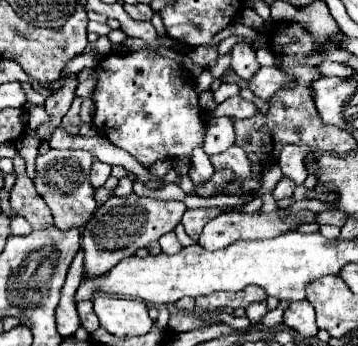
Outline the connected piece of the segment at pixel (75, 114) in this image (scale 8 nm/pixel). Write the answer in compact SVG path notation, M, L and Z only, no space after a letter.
M75 97L71 109L65 113L65 117L63 117L63 121L61 121L61 127L63 127L67 133L71 133L71 135L77 135L77 133L79 133L79 125L81 125L81 121L79 121L79 107L81 107L81 103L82 99Z

